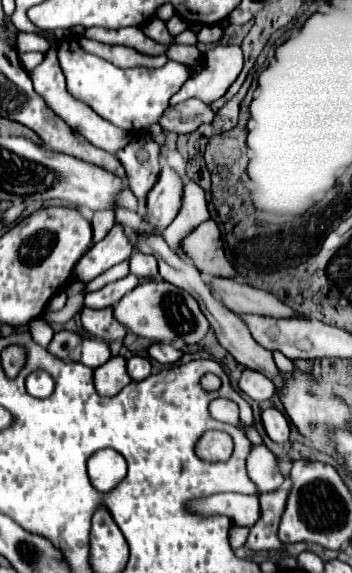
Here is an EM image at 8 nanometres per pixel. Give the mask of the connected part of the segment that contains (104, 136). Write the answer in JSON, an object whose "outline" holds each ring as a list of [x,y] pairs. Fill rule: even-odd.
{"outline":[[[51,45],[51,49],[45,53],[45,59],[43,59],[41,65],[37,65],[33,71],[29,71],[29,77],[31,77],[31,81],[33,81],[35,91],[45,99],[45,103],[55,111],[55,115],[59,115],[73,131],[77,131],[79,135],[83,135],[83,137],[85,137],[89,143],[93,143],[95,147],[105,149],[105,151],[109,151],[109,153],[117,153],[121,147],[125,147],[125,145],[131,141],[133,135],[129,135],[129,133],[125,133],[123,129],[115,127],[115,125],[109,123],[107,119],[103,119],[103,117],[99,117],[97,113],[93,113],[89,105],[85,105],[85,103],[81,103],[79,99],[73,99],[73,97],[69,95],[67,83],[65,83],[65,75],[63,75],[63,71],[61,71],[61,67],[59,67],[59,61],[57,61],[57,47],[55,47],[55,45]]]}

